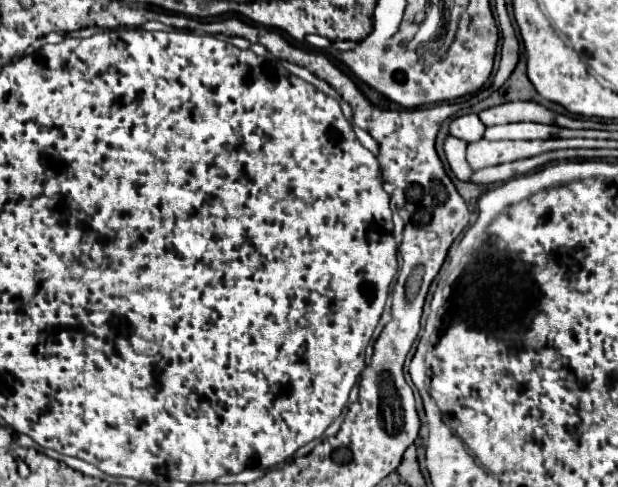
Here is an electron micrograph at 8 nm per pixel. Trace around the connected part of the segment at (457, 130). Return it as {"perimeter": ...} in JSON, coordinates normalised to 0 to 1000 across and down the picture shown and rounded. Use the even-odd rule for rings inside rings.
{"perimeter":[[[770,232],[738,240],[728,253],[728,277],[741,281],[741,285],[751,285],[757,294],[777,290],[783,281],[783,269],[786,269],[786,257],[777,248],[777,240]]]}

